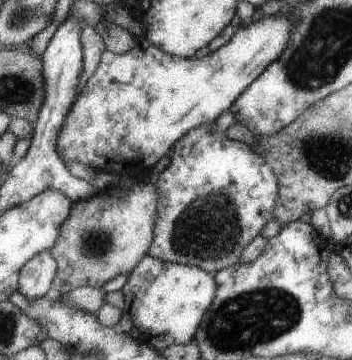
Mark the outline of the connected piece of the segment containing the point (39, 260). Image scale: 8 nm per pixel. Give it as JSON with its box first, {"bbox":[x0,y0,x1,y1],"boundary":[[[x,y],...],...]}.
{"bbox":[19,250,59,302],"boundary":[[[44,250],[32,258],[22,269],[19,291],[31,302],[53,295],[53,283],[59,267],[51,250]]]}

